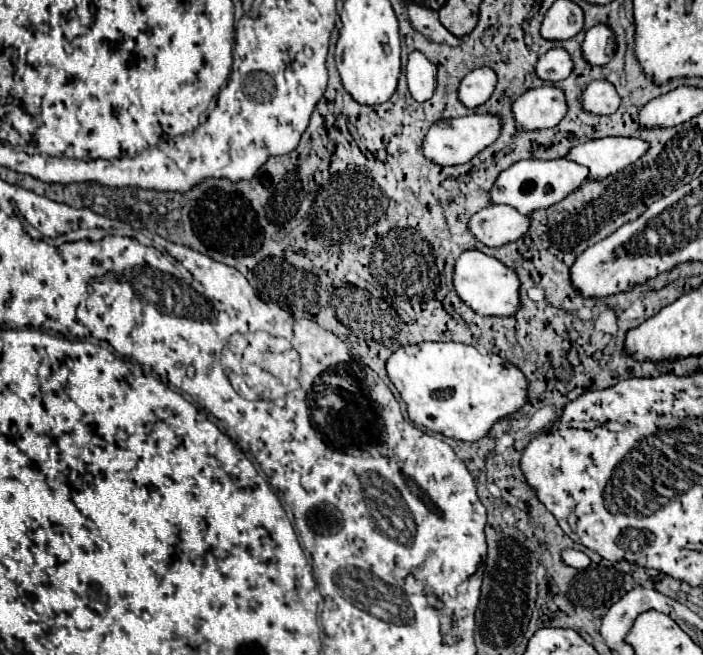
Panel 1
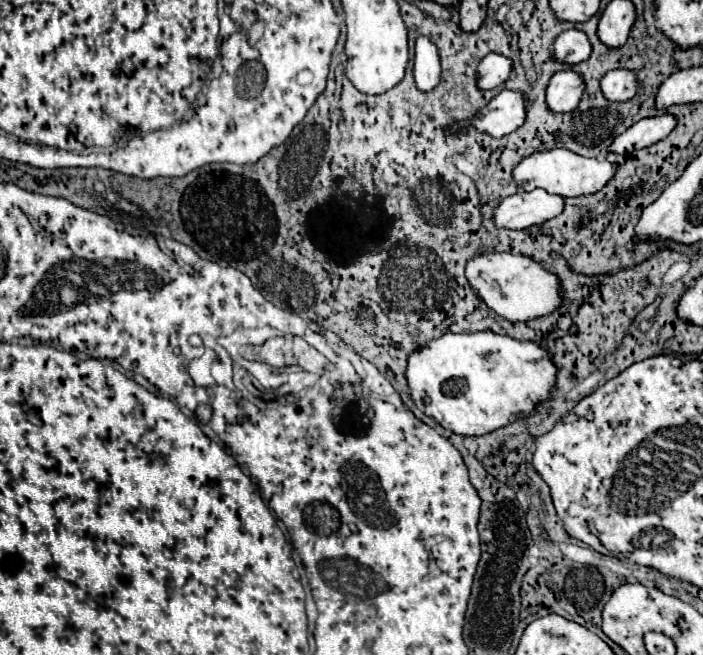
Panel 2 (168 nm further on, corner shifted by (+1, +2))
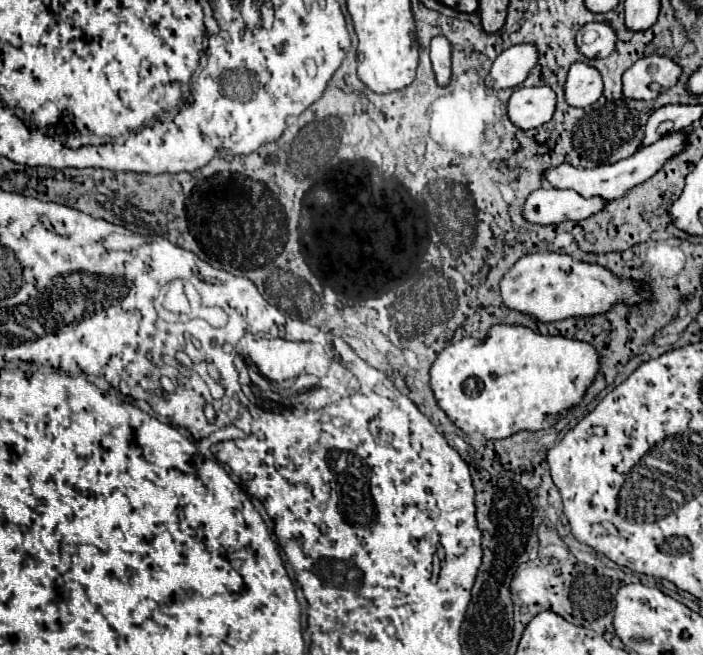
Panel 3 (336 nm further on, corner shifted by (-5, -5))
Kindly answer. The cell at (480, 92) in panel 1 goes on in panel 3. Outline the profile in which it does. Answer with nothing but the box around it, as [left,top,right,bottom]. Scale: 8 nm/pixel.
[486,44,538,90]

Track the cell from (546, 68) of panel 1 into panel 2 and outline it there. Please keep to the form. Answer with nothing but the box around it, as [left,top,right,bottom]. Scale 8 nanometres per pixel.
[554,29,592,65]

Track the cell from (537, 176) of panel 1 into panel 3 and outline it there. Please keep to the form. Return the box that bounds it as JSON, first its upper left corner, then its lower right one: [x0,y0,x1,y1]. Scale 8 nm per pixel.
[542,132,684,200]

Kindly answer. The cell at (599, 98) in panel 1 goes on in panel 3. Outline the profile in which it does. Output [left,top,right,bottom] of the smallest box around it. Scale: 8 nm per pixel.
[622,56,680,100]

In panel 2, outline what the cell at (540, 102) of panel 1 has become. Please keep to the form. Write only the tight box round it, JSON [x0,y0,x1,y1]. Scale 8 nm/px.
[546,69,586,113]

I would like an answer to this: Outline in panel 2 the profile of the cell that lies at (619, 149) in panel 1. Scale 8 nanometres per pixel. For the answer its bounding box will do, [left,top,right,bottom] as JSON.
[608,113,678,153]

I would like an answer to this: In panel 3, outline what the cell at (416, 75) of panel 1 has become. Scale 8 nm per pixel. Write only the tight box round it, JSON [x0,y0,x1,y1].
[430,36,450,86]

